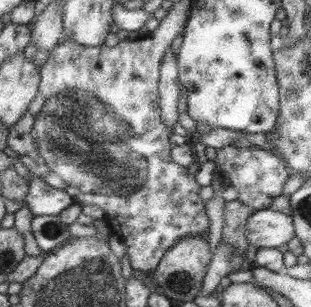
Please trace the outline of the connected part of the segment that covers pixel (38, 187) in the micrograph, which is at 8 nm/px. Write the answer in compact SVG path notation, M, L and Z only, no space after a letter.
M35 173L31 174L23 204L34 216L57 216L69 204L74 204L71 195L47 185Z

